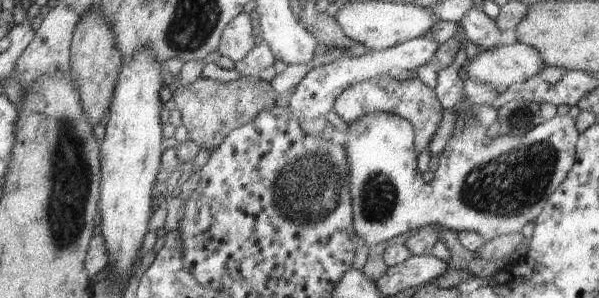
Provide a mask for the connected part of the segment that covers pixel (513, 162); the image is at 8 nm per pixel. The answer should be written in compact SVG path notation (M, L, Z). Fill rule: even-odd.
M370 114L365 118L359 119L357 122L352 122L349 124L350 129L341 134L341 141L346 148L348 153L348 159L350 163L350 183L352 189L352 207L353 207L353 220L354 229L358 233L359 237L362 238L366 243L371 243L371 245L377 246L381 243L387 243L389 240L403 235L404 233L419 230L424 226L441 226L443 228L448 228L453 232L476 232L479 233L484 238L486 245L494 237L500 237L503 235L515 234L516 232L522 232L523 227L529 223L534 222L534 220L539 216L539 213L543 210L545 203L549 195L552 195L557 187L565 180L565 177L569 174L572 166L575 164L576 157L576 146L578 143L579 133L575 125L576 121L573 121L571 116L555 116L549 121L542 122L538 127L535 127L532 131L529 131L524 137L508 137L499 136L497 139L490 139L486 135L486 129L477 121L476 126L469 127L465 131L453 133L450 141L447 143L445 150L440 155L439 169L436 171L436 178L431 182L425 183L423 179L423 174L418 171L418 156L415 155L413 147L415 147L415 132L413 131L413 126L407 121L407 119L402 119L397 116L390 114Z

